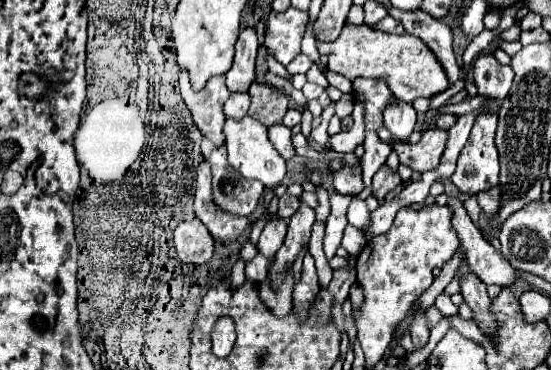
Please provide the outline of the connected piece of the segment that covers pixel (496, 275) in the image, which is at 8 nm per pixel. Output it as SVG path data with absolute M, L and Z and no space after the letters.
M449 198L449 206L453 208L453 228L461 244L467 250L467 266L469 270L481 278L483 284L511 286L519 280L517 270L503 258L499 250L495 250L479 232L479 228L467 216L467 210L459 198Z

